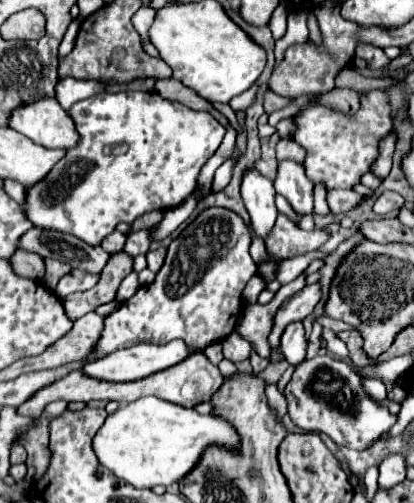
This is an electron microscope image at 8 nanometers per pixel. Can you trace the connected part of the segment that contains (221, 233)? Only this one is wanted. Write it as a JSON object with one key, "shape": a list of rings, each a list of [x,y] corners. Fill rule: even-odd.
{"shape":[[[220,207],[202,211],[170,243],[166,261],[156,273],[156,279],[140,287],[134,297],[104,319],[104,333],[94,357],[100,359],[116,349],[142,341],[164,345],[172,339],[184,339],[190,347],[202,349],[228,337],[242,311],[242,289],[256,273],[256,263],[248,247],[250,231],[236,213]]]}

